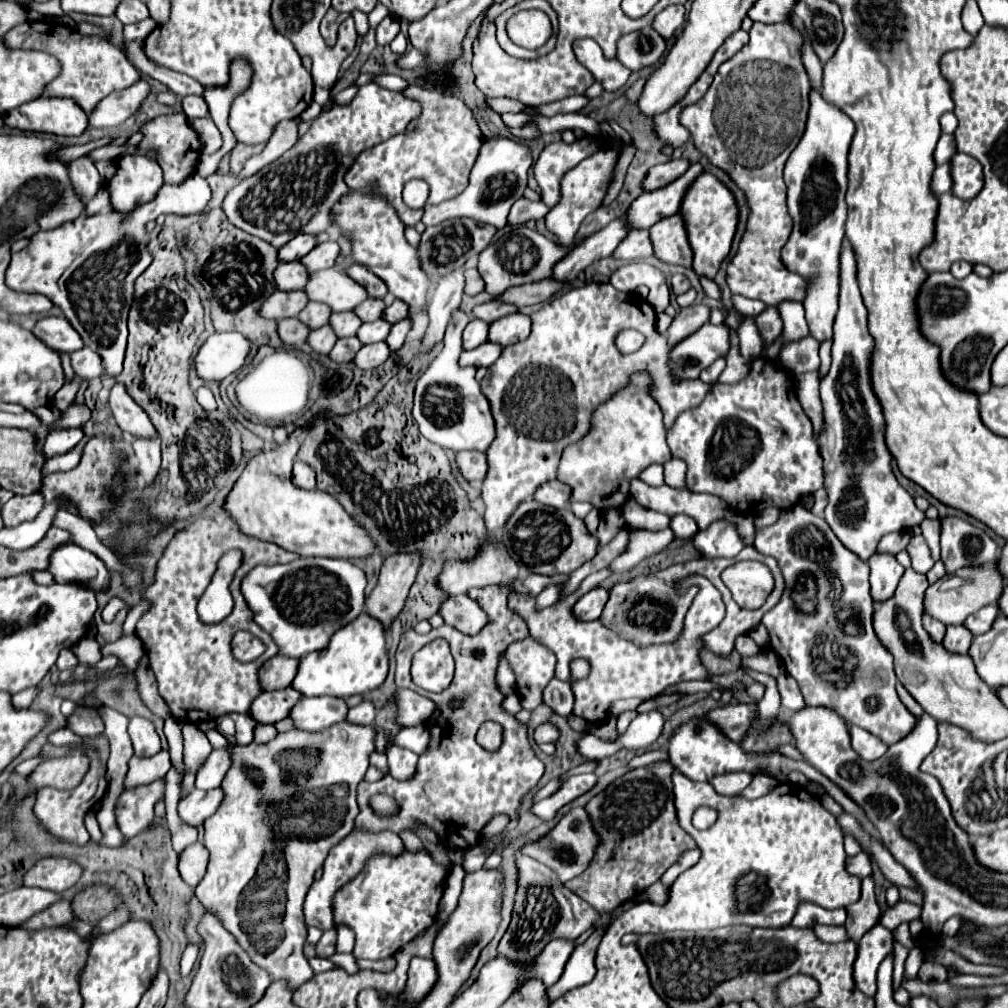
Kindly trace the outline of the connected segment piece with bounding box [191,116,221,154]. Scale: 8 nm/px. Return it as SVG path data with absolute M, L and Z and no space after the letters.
M199 118L199 120L191 120L191 126L199 132L199 138L203 140L203 152L205 154L213 154L219 146L221 146L221 132L217 130L217 126L213 124L211 118Z

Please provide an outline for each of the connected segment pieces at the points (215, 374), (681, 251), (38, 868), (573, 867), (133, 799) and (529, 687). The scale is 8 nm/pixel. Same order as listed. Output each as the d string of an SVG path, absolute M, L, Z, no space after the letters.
M239 332L213 334L195 356L195 372L207 382L223 380L243 366L247 354L249 340Z
M667 216L649 228L653 256L665 264L679 264L691 268L691 248L687 234L683 232L683 220L679 216Z
M43 858L25 874L25 886L37 886L61 892L73 886L81 876L81 868L71 858Z
M571 808L553 830L549 830L539 840L521 846L519 852L553 868L557 872L559 880L567 882L567 880L579 876L583 872L583 868L587 868L587 864L591 862L591 856L595 852L597 840L599 840L599 836L595 836L595 832L591 832L591 822L587 822L587 812L583 808Z
M157 780L147 786L137 786L137 788L125 790L117 798L115 818L117 818L117 826L119 826L125 842L149 826L149 822L155 816L153 804L159 798L163 798L163 792L165 792L165 782Z
M529 636L511 642L505 650L505 658L515 674L515 688L523 710L535 710L543 704L543 688L553 678L553 652Z

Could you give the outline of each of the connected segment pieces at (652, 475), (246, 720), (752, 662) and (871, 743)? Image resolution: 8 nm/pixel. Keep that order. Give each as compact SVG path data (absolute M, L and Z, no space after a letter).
M661 464L649 466L649 468L639 476L639 480L643 480L645 484L651 484L651 486L661 486L661 484L663 484L663 466L661 466Z
M231 714L231 718L235 720L237 732L241 732L241 744L249 744L253 740L253 728L257 726L255 720L251 720L249 714Z
M769 648L769 652L765 656L753 656L753 658L747 658L743 660L745 666L749 666L751 670L757 670L757 672L763 672L763 674L769 674L773 678L777 678L781 672L783 672L783 666L779 662L779 656Z
M849 726L849 736L851 736L851 746L857 754L861 754L865 760L877 760L879 756L885 754L887 746L871 736L867 730L859 726Z

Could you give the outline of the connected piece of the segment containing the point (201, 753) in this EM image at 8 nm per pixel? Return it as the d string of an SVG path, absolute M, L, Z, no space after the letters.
M185 724L183 726L183 740L185 740L185 750L183 750L183 764L185 770L183 774L197 774L199 768L205 764L207 756L213 752L213 746L209 744L207 736L197 730L195 724Z

